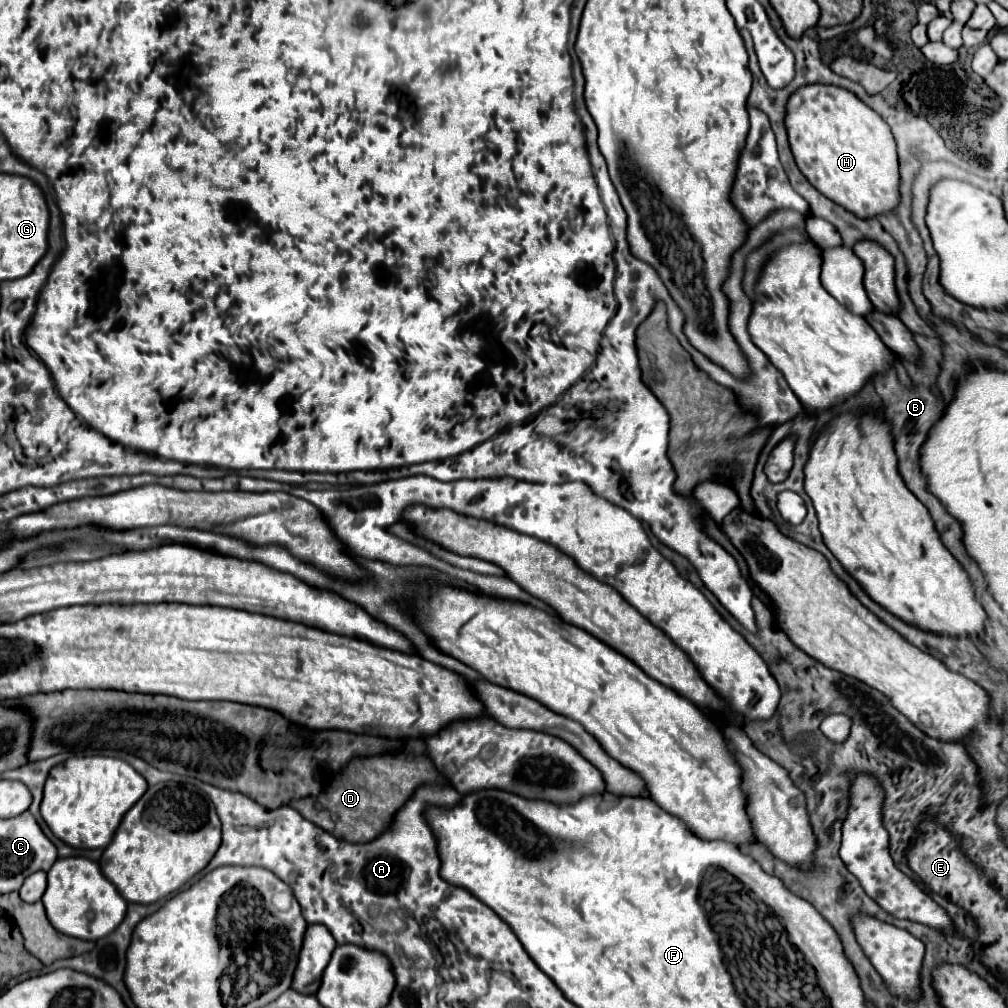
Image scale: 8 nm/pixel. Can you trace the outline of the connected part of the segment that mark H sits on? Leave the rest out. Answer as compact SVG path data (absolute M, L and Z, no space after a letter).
M807 84L787 100L787 140L801 174L829 200L847 208L859 218L871 218L889 212L899 204L899 162L893 134L885 120L863 104L853 92L827 84Z

